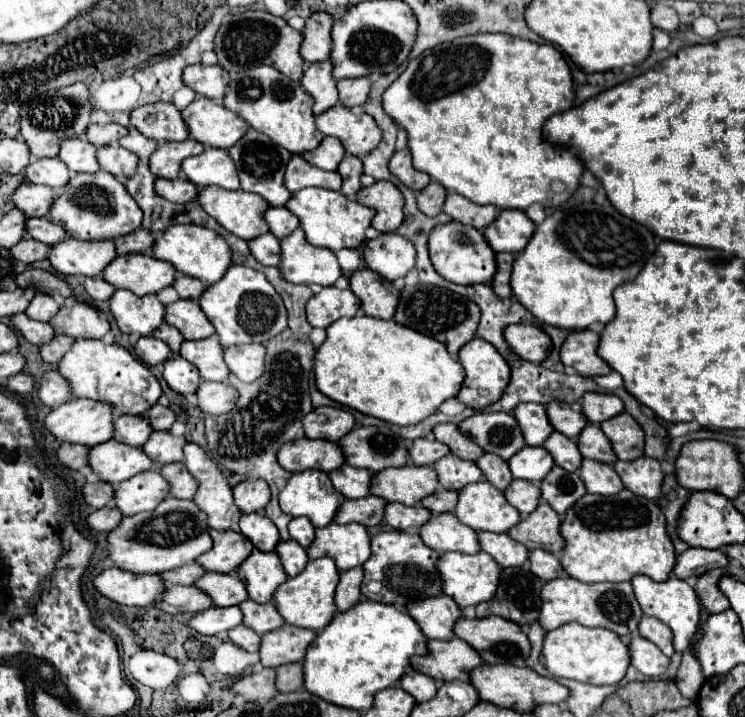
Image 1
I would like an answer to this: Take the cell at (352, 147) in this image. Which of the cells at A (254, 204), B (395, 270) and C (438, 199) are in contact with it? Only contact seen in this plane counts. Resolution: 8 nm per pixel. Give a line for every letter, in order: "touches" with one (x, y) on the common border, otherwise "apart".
A: apart
B: apart
C: apart

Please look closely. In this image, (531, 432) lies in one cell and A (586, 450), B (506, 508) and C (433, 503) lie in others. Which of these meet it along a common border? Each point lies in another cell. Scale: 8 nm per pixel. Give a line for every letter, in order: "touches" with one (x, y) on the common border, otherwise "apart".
A: apart
B: apart
C: apart

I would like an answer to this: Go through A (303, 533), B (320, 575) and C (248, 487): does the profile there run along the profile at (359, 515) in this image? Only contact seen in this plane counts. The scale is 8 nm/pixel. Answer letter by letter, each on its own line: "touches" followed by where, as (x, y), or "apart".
A: apart
B: apart
C: apart

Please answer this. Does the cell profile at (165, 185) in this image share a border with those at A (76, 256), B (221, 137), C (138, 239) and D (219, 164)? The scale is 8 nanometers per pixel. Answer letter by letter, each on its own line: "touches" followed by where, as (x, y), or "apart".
A: apart
B: apart
C: apart
D: touches (190, 181)

